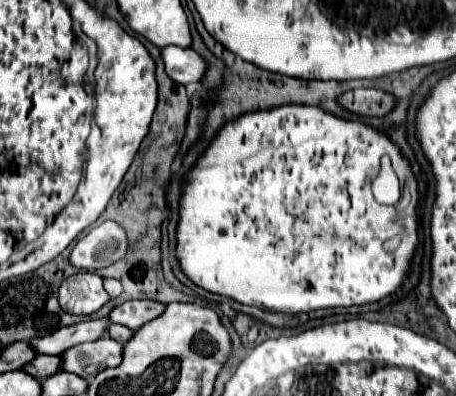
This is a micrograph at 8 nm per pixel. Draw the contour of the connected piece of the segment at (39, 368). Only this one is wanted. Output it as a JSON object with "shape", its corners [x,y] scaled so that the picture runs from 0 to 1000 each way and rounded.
{"shape":[[[83,894],[66,919],[57,919],[48,934],[70,944],[70,949],[83,949],[88,960],[123,944],[132,934],[132,919],[136,919],[136,899],[101,899],[101,894]]]}

